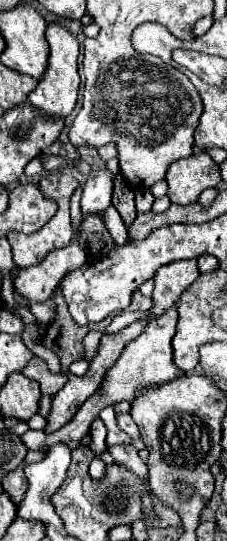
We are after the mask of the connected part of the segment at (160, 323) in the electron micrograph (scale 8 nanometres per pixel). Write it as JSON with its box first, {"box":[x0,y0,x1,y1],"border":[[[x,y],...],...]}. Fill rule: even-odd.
{"box":[22,305,182,449],"border":[[[172,305],[172,309],[166,309],[160,317],[154,317],[148,321],[148,325],[144,327],[144,331],[134,339],[130,341],[128,347],[124,347],[122,351],[122,357],[118,357],[116,365],[106,373],[106,379],[104,379],[104,387],[102,391],[96,391],[82,407],[80,407],[80,413],[74,415],[74,419],[64,425],[62,429],[58,429],[56,433],[52,435],[46,435],[44,431],[34,431],[30,429],[28,433],[22,435],[22,441],[28,449],[40,449],[40,447],[50,447],[54,443],[68,443],[68,441],[82,441],[82,437],[86,437],[90,433],[90,423],[98,417],[100,409],[106,407],[106,405],[114,405],[114,403],[120,403],[120,401],[132,401],[136,397],[136,387],[138,385],[150,385],[150,383],[166,383],[166,381],[172,381],[174,377],[182,375],[182,371],[172,363],[172,337],[174,337],[174,329],[176,329],[176,323],[178,323],[178,307]]]}

